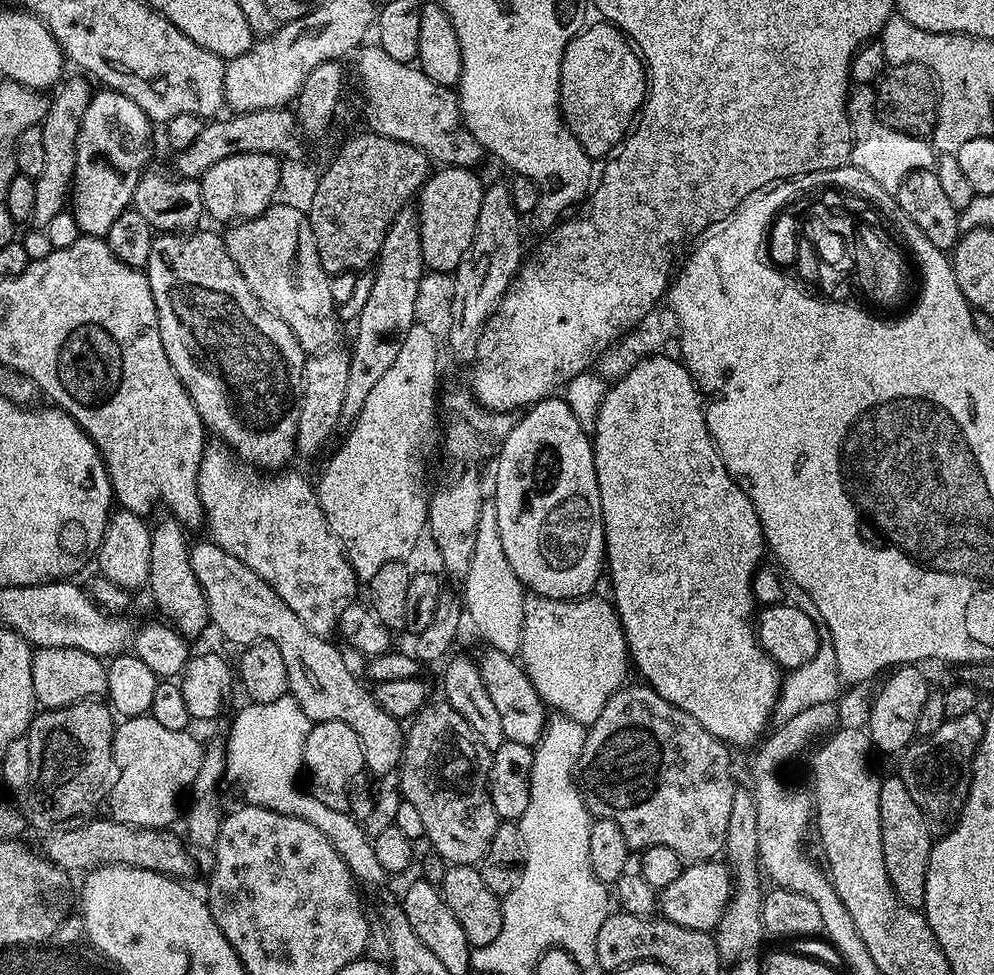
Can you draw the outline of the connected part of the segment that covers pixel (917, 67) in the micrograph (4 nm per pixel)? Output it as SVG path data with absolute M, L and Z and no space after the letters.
M892 60L887 67L876 88L876 112L880 120L902 134L931 137L934 128L940 128L940 104L944 104L944 84L940 84L940 72L936 72L928 60Z

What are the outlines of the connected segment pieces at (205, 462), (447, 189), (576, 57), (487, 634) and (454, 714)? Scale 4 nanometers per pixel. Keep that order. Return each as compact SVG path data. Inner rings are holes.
M212 442L204 449L204 457L198 470L198 494L204 507L207 535L213 544L222 550L234 554L258 578L265 580L269 586L314 630L314 634L325 638L331 637L338 628L338 607L344 606L353 599L358 581L356 571L340 544L339 538L332 533L326 522L326 514L316 497L313 481L299 476L292 470L280 470L275 474L261 474L250 464L245 464L227 444Z
M441 167L433 171L418 193L418 219L420 241L425 269L455 273L464 260L466 250L474 238L474 226L478 222L478 210L482 207L485 185L470 168Z
M589 23L580 29L580 33L566 46L560 67L560 114L564 125L572 131L574 138L578 138L582 150L593 162L611 157L624 143L644 107L649 86L646 65L632 41L616 25L599 23Z
M488 502L480 513L478 530L474 540L474 558L466 577L468 589L462 595L462 607L467 619L472 619L476 632L487 647L503 652L519 653L524 625L524 597L526 589L510 570L506 553L502 550L502 538L498 534L498 514L495 503Z
M446 702L439 703L421 708L407 725L404 757L398 769L400 794L418 809L427 843L432 843L433 850L444 862L479 865L498 823L488 793L492 752L458 710Z

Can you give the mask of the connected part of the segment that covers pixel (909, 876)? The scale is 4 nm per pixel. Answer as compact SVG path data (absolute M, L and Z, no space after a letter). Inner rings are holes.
M892 774L889 780L884 778L880 781L880 825L882 826L882 854L886 858L886 870L890 874L890 886L894 886L894 894L906 907L923 909L926 902L926 874L934 836L928 833L930 831L929 822L922 814L918 802L910 798L910 790L906 790L899 775Z

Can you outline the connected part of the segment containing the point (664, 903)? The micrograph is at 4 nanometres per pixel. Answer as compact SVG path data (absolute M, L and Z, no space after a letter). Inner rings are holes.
M709 858L689 863L670 886L662 889L658 896L658 908L663 919L699 932L712 932L720 925L722 914L734 895L734 876L727 863L719 864L718 861Z

